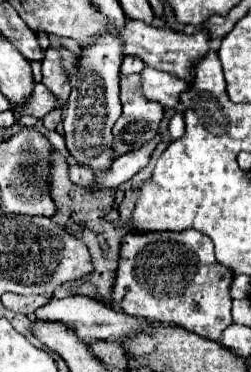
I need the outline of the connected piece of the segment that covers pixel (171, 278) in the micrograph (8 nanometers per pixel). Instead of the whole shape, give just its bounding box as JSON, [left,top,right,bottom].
[111,230,233,342]

